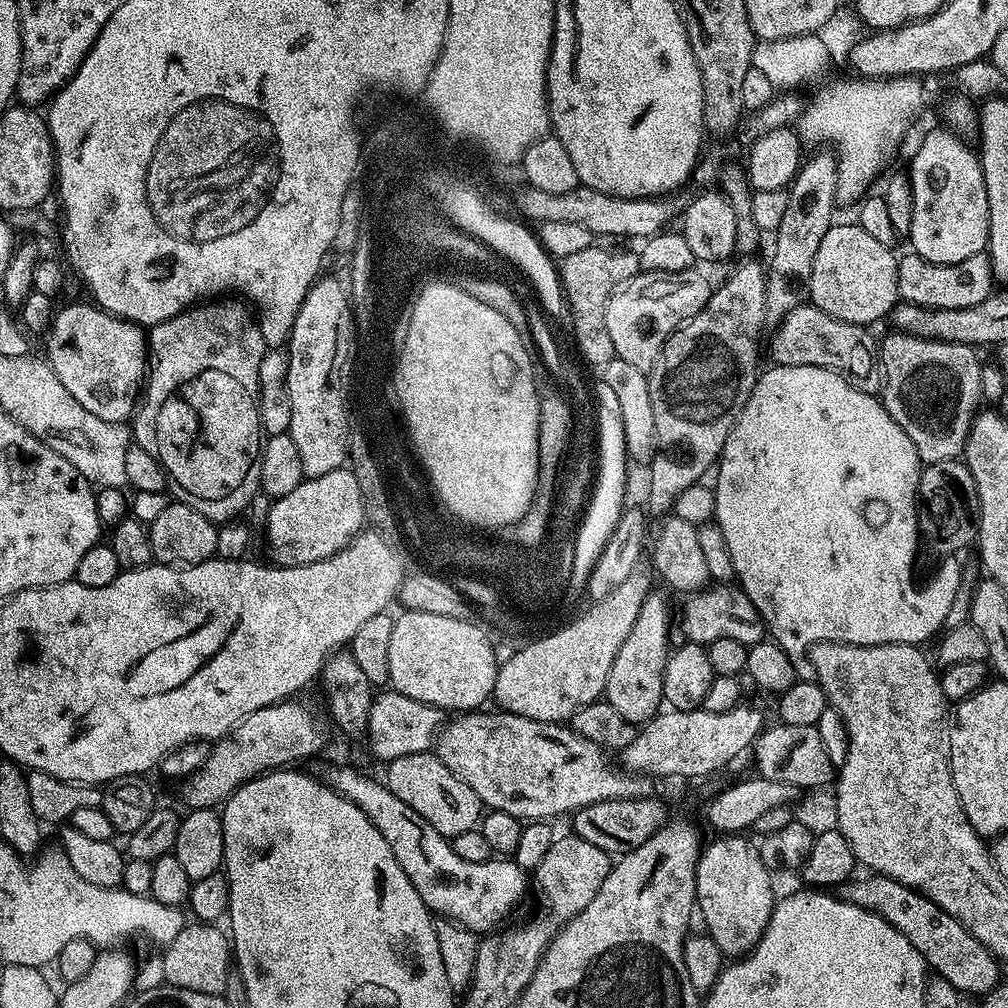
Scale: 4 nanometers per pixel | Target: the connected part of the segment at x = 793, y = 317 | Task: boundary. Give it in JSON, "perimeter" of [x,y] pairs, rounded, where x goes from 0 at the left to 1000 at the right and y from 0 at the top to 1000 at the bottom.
{"perimeter":[[[805,300],[795,302],[769,326],[766,337],[766,353],[771,362],[812,361],[818,365],[832,367],[850,378],[861,377],[871,369],[871,337],[865,334],[856,321],[842,321],[836,327],[835,318],[812,308]]]}

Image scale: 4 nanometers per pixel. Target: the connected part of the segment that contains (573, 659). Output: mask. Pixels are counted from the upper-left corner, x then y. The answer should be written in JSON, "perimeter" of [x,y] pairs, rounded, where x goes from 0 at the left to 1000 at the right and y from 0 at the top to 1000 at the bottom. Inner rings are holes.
{"perimeter":[[[632,565],[607,585],[606,594],[580,611],[570,623],[524,643],[519,650],[508,647],[505,655],[493,662],[488,690],[500,701],[497,703],[501,707],[556,716],[561,713],[562,706],[566,707],[576,698],[596,693],[595,680],[601,681],[603,676],[599,668],[605,669],[609,653],[617,637],[621,637],[621,629],[625,629],[633,605],[637,605],[644,589],[643,571],[638,565]]]}

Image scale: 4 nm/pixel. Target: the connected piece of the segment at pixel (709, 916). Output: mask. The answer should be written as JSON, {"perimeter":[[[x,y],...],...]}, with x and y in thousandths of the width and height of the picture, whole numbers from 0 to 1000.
{"perimeter":[[[718,827],[707,837],[697,840],[694,854],[690,857],[690,895],[692,905],[698,908],[701,928],[708,931],[715,944],[722,950],[737,950],[756,931],[760,919],[766,914],[768,900],[768,869],[761,857],[756,855],[754,842],[741,833],[738,827]]]}

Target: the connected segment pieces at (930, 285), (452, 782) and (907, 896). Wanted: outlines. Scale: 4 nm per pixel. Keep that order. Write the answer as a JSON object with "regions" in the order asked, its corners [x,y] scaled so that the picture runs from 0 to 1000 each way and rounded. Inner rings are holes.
{"regions":[[[[979,249],[962,252],[949,262],[925,262],[908,252],[891,258],[891,290],[898,299],[914,306],[957,306],[973,302],[986,289],[983,260]]],[[[402,745],[395,752],[384,755],[383,762],[385,783],[395,788],[395,792],[399,792],[399,796],[403,796],[407,804],[419,808],[419,812],[423,812],[423,815],[427,815],[431,823],[447,831],[475,818],[478,813],[478,799],[470,784],[428,745]]],[[[857,867],[861,869],[857,869],[854,871],[854,873],[847,873],[847,871],[841,871],[836,874],[832,878],[833,885],[832,888],[836,890],[840,896],[843,897],[850,897],[853,901],[857,901],[860,903],[860,905],[868,905],[869,908],[874,909],[878,915],[881,917],[887,918],[887,920],[890,921],[890,923],[896,927],[896,929],[899,930],[899,932],[902,933],[904,937],[906,937],[907,939],[911,941],[911,943],[914,944],[914,947],[917,948],[917,950],[920,952],[920,955],[922,956],[922,959],[928,964],[928,967],[934,968],[935,970],[938,970],[941,972],[943,976],[948,980],[949,984],[952,986],[958,986],[958,984],[961,984],[962,987],[968,988],[967,990],[975,989],[977,986],[984,983],[985,980],[988,979],[990,973],[993,971],[992,963],[994,963],[993,957],[989,955],[989,953],[986,951],[983,944],[981,944],[980,939],[977,938],[974,935],[970,935],[970,931],[968,929],[962,928],[962,926],[950,916],[946,910],[944,910],[942,907],[938,907],[938,903],[935,903],[928,895],[926,895],[922,889],[917,888],[916,885],[909,884],[908,881],[900,881],[898,877],[893,877],[890,875],[890,873],[884,873],[882,869],[874,869],[872,867]]]]}

